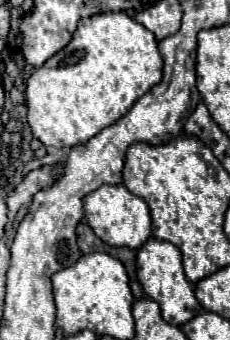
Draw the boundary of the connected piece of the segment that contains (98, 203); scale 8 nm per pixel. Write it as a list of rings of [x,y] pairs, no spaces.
[[[101,185],[97,191],[83,199],[85,219],[95,231],[95,235],[111,247],[129,247],[139,249],[151,237],[151,213],[147,203],[129,193],[123,185]]]

